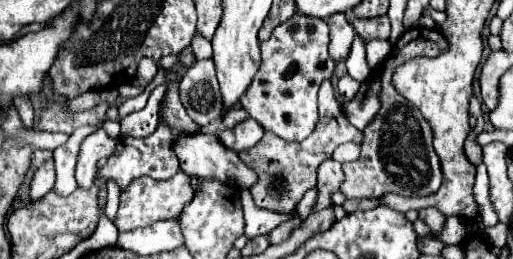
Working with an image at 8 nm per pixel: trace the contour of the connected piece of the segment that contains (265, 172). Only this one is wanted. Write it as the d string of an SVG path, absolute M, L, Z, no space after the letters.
M322 81L322 83L324 85L320 85L320 91L318 91L320 119L310 137L306 137L300 143L286 143L286 141L280 141L274 133L266 131L256 147L238 155L258 175L258 183L250 189L250 193L252 193L254 203L262 209L270 209L270 211L278 211L278 213L294 211L296 205L300 203L300 199L304 197L304 193L308 189L316 187L318 165L322 161L330 159L338 145L342 145L346 141L362 143L362 131L358 131L354 125L350 125L350 121L344 117L342 107L336 101L332 83L330 81Z

